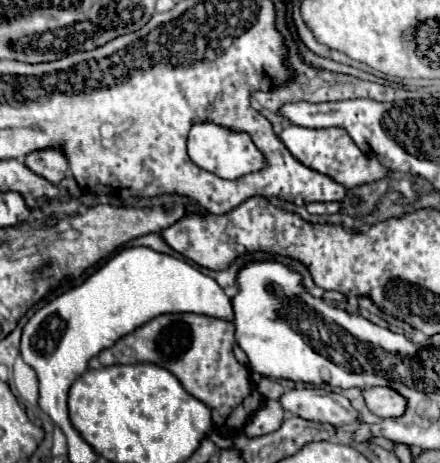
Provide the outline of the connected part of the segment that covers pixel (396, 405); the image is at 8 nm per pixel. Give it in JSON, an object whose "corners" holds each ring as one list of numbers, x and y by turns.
{"corners":[[390,387,364,389,362,395,364,395,364,401,366,401,366,407,382,419,400,417,406,409,406,399]]}

